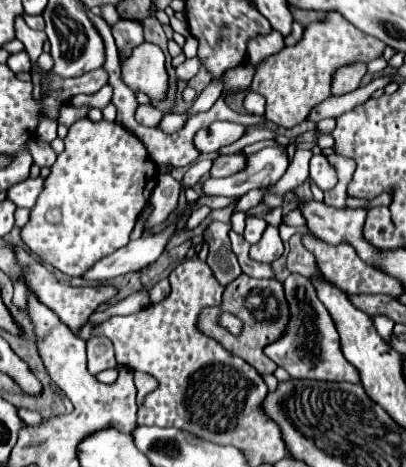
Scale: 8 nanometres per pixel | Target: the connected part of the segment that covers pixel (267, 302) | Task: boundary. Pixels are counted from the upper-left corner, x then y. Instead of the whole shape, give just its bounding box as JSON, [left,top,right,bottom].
[197,275,289,375]

